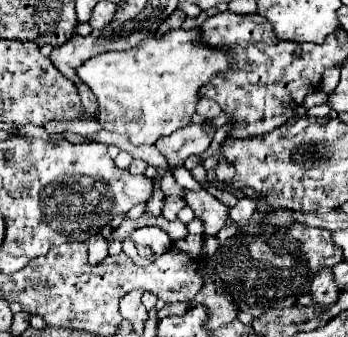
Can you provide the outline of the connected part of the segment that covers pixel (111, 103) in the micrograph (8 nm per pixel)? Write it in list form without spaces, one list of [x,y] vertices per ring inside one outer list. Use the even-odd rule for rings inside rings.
[[[176,29],[160,39],[146,37],[136,49],[100,53],[78,67],[76,73],[98,99],[98,123],[102,129],[126,135],[132,145],[148,145],[178,131],[178,127],[190,125],[200,101],[198,89],[210,77],[228,69],[228,49],[204,45],[198,29]]]

